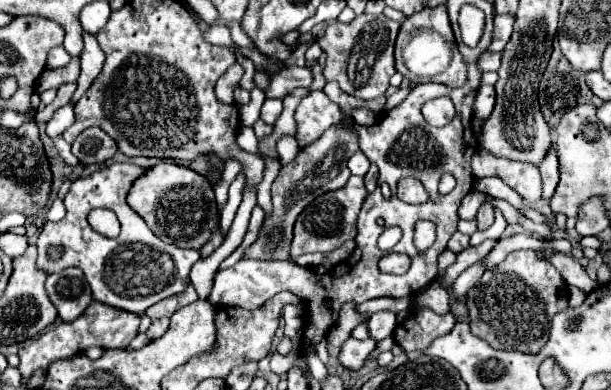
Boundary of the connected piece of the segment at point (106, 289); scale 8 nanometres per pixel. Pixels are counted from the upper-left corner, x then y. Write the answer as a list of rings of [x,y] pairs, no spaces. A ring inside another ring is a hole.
[[[112,163],[110,167],[94,171],[88,177],[76,179],[68,195],[64,197],[66,217],[58,223],[44,223],[42,233],[38,235],[38,241],[36,241],[36,247],[38,247],[36,265],[40,271],[60,273],[68,267],[78,267],[86,275],[94,301],[100,301],[124,311],[132,311],[138,315],[142,315],[150,305],[170,295],[182,293],[190,283],[188,281],[190,267],[198,261],[198,255],[194,249],[180,249],[156,237],[148,229],[144,219],[136,211],[132,211],[130,205],[126,203],[126,193],[130,191],[132,183],[138,179],[140,173],[144,173],[142,167],[136,167],[130,163]],[[96,207],[104,207],[116,213],[122,225],[122,231],[118,237],[108,239],[88,225],[86,217]],[[50,245],[64,247],[64,255],[54,263],[50,263],[46,255],[46,249]]]

